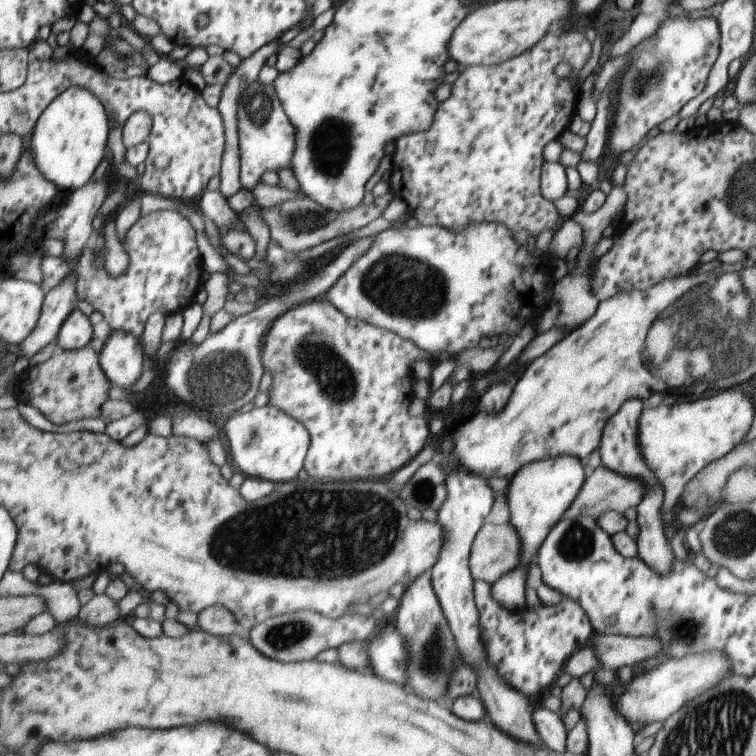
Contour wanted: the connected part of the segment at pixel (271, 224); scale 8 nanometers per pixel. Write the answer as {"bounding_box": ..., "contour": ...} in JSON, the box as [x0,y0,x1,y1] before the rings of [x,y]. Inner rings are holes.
{"bounding_box":[229,188,392,252],"contour":[[[242,188],[241,190],[239,190],[239,192],[237,192],[237,194],[235,194],[235,196],[232,196],[231,198],[229,198],[229,204],[231,205],[231,208],[233,208],[233,210],[237,213],[237,214],[243,214],[243,212],[247,212],[247,210],[249,210],[249,208],[251,208],[251,206],[256,206],[259,209],[259,212],[261,212],[261,215],[263,216],[263,220],[265,220],[265,222],[267,223],[267,228],[269,228],[269,238],[271,240],[271,242],[273,242],[273,244],[277,244],[277,246],[287,250],[287,252],[301,252],[301,250],[307,250],[307,248],[311,248],[312,246],[321,244],[322,242],[325,242],[327,240],[331,240],[331,238],[335,238],[335,236],[341,236],[341,234],[347,234],[348,232],[351,232],[352,230],[355,230],[357,228],[361,228],[362,226],[365,226],[365,224],[368,224],[369,222],[375,220],[376,218],[379,218],[379,216],[381,216],[381,213],[383,212],[384,208],[387,206],[387,204],[392,200],[392,194],[391,192],[386,192],[385,194],[383,194],[383,196],[381,196],[381,198],[373,198],[373,203],[370,206],[363,206],[362,204],[359,204],[359,206],[357,208],[351,208],[350,211],[343,211],[343,212],[333,212],[333,210],[327,210],[327,208],[321,208],[321,206],[319,206],[319,204],[317,204],[317,202],[313,202],[313,200],[311,200],[310,198],[301,198],[301,196],[297,196],[297,198],[293,198],[293,200],[285,200],[285,202],[281,202],[281,204],[277,204],[277,206],[273,206],[273,208],[259,208],[256,204],[255,204],[255,196],[253,195],[253,191],[249,190],[247,188]]]}

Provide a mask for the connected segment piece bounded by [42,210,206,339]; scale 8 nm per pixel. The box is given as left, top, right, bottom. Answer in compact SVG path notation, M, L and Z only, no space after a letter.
M174 210L151 212L147 216L140 216L131 226L121 242L127 250L131 264L123 276L113 278L105 268L107 246L97 256L91 246L83 250L82 264L71 264L65 256L43 257L43 284L48 292L61 286L67 276L81 270L80 298L94 305L96 311L105 316L105 327L116 330L133 332L141 339L145 332L145 324L155 312L182 312L189 304L195 302L195 294L199 286L203 286L203 270L206 265L203 260L199 244L197 244L197 230L187 218Z

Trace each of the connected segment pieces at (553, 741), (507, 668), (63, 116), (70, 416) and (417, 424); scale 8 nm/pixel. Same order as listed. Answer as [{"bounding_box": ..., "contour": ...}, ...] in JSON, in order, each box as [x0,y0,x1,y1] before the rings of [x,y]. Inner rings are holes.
[{"bounding_box":[531,708,566,755],"contour":[[[537,708],[531,712],[534,729],[541,737],[543,744],[553,752],[561,755],[565,750],[566,732],[562,717],[546,708]]]},{"bounding_box":[473,580,591,696],"contour":[[[473,580],[474,603],[478,607],[478,627],[482,633],[483,646],[486,648],[487,660],[489,664],[495,664],[499,670],[499,678],[507,680],[515,690],[533,696],[541,688],[545,688],[561,668],[561,664],[569,659],[574,652],[577,652],[585,640],[591,636],[590,619],[581,605],[570,598],[563,597],[561,601],[552,606],[541,605],[537,610],[527,610],[523,608],[519,617],[511,617],[507,608],[503,608],[499,602],[495,602],[490,584]]]},{"bounding_box":[28,85,109,194],"contour":[[[75,85],[63,91],[42,114],[33,135],[28,139],[43,176],[63,188],[65,194],[73,194],[89,184],[108,149],[109,120],[107,108],[101,98],[95,96],[95,92]]]},{"bounding_box":[19,345,111,426],"contour":[[[90,345],[73,351],[56,350],[49,359],[29,371],[19,384],[21,400],[37,408],[52,424],[61,426],[103,416],[111,380],[103,370],[100,354]]]},{"bounding_box":[263,300,431,480],"contour":[[[311,300],[311,302],[301,303],[295,308],[286,310],[279,315],[279,320],[275,320],[271,324],[271,330],[267,332],[267,340],[263,342],[263,366],[267,374],[271,374],[271,386],[269,386],[268,403],[282,409],[283,412],[288,413],[295,420],[303,420],[303,424],[307,424],[307,428],[311,428],[311,444],[309,446],[309,454],[306,456],[305,466],[303,470],[307,472],[308,476],[315,478],[315,480],[357,480],[357,478],[381,478],[381,476],[389,476],[399,468],[405,466],[413,454],[417,455],[425,440],[427,440],[427,422],[422,416],[415,416],[411,418],[407,414],[407,406],[409,406],[409,394],[411,394],[411,364],[415,360],[427,360],[429,362],[431,354],[423,352],[414,341],[405,340],[400,337],[398,333],[389,332],[387,329],[375,328],[375,325],[367,324],[366,321],[357,320],[349,317],[349,322],[345,322],[345,318],[327,302],[321,300]],[[319,310],[319,324],[323,328],[311,328],[307,326],[307,316],[311,316],[311,312]],[[333,312],[339,318],[333,318],[331,322],[327,320],[327,314]]]}]

